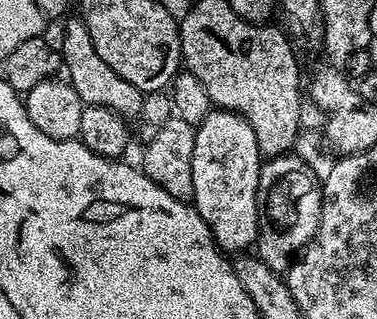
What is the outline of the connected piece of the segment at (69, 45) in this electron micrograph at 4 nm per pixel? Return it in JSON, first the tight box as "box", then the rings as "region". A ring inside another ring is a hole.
{"box":[61,17,145,119],"region":[[[71,17],[66,19],[67,27],[63,30],[61,62],[65,67],[65,74],[67,70],[66,77],[77,92],[77,96],[86,105],[110,106],[122,118],[138,119],[139,109],[145,97],[143,91],[133,88],[133,84],[129,84],[129,80],[121,80],[121,76],[117,76],[117,72],[113,72],[113,68],[109,68],[109,64],[105,64],[105,60],[101,60],[101,56],[97,56],[97,48],[93,48],[93,42],[89,40],[89,32],[83,21],[78,17]]]}

